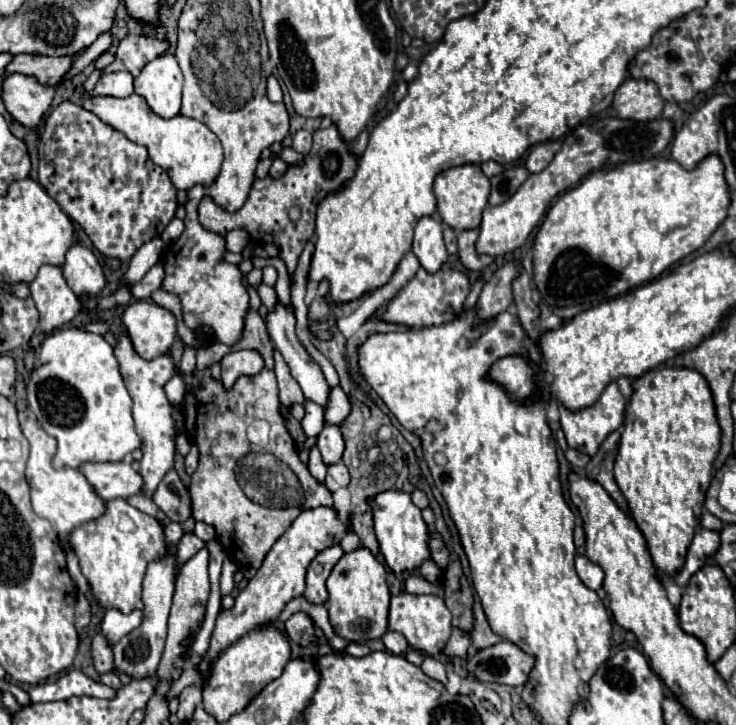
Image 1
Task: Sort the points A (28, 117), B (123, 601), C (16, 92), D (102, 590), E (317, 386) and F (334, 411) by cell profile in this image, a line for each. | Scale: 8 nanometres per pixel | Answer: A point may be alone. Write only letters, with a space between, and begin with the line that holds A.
A C
B D
E
F

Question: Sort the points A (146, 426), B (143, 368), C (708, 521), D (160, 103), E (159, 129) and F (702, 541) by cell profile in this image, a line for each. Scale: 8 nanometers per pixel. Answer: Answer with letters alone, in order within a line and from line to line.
A B
C
D
E
F

